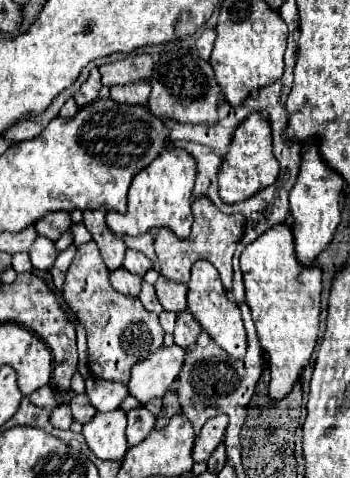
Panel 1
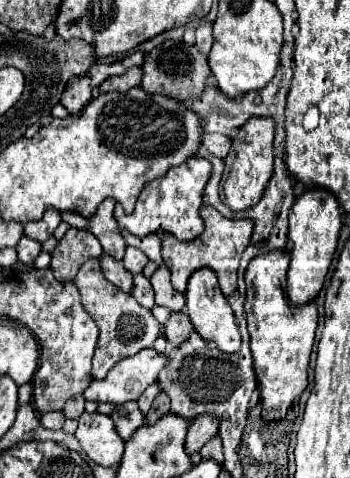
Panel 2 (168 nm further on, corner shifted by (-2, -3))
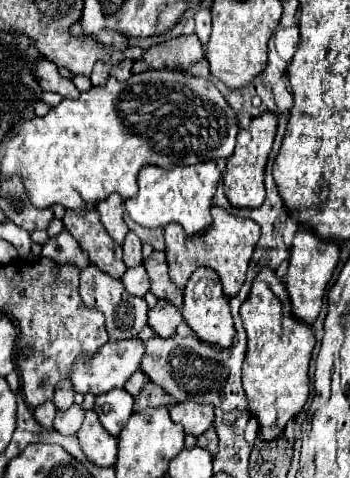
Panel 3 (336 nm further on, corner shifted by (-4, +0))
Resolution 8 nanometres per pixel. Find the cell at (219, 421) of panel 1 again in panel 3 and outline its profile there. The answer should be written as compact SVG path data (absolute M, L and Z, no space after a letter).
M193 400L179 402L167 406L171 420L179 422L187 434L203 434L207 428L213 426L213 406L211 404L197 404Z

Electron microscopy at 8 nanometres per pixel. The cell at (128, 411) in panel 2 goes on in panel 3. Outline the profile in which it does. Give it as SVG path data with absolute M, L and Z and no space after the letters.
M115 388L105 394L99 394L95 396L93 412L97 412L103 428L111 436L117 436L125 426L125 422L129 420L129 416L133 414L133 396L123 388Z

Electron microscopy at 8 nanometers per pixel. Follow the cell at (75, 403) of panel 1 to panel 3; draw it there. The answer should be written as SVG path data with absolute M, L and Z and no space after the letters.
M61 380L59 386L55 388L55 394L53 394L53 404L59 408L59 410L67 410L69 406L73 406L73 388L71 388L71 382L69 380Z

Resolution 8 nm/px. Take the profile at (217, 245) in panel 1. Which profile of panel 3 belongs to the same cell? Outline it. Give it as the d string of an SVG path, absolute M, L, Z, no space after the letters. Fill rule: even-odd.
M213 206L211 210L213 214L213 228L209 228L203 234L197 236L189 236L185 234L185 230L179 224L169 224L165 228L165 254L167 254L167 264L169 264L169 276L173 280L175 286L179 286L181 290L187 286L187 280L191 278L191 274L201 268L213 268L223 284L223 292L231 298L239 292L239 288L245 282L245 274L247 274L247 266L249 260L253 256L255 244L261 236L261 230L257 226L257 222L253 222L251 218L237 218L231 216L229 212L225 212L223 208ZM223 226L233 226L233 228L223 228Z

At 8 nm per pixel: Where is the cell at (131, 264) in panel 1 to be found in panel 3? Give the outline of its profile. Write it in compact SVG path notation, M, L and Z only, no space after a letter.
M129 232L125 236L125 242L123 242L123 262L125 262L127 268L139 266L143 262L143 256L141 256L141 240L137 238L135 232Z

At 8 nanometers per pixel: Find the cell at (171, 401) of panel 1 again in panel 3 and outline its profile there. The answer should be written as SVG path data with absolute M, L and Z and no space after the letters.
M147 382L147 384L141 388L141 392L135 396L133 410L139 412L139 410L145 410L145 408L149 408L149 406L167 406L167 404L171 404L171 402L173 402L173 398L171 398L161 386L157 386L157 384L153 384L153 382Z

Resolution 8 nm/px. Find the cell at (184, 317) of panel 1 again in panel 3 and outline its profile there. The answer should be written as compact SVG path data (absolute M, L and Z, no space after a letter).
M159 300L157 306L155 306L155 308L149 308L149 312L147 312L147 324L149 324L149 326L153 328L153 332L155 332L157 336L161 336L161 338L173 336L177 324L179 324L181 320L183 320L183 318L181 318L181 312L179 312L173 304L169 304L169 302L165 302L165 300Z

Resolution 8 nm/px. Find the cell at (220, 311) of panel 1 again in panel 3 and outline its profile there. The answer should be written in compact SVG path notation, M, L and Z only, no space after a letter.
M197 268L195 274L189 278L185 292L183 292L183 310L181 310L185 322L191 326L191 330L199 336L199 340L209 342L213 346L229 348L235 338L235 328L233 328L233 318L229 312L227 296L223 294L221 280L215 270L211 268Z

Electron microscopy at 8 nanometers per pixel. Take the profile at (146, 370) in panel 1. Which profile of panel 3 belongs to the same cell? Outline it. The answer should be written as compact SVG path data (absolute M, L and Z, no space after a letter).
M135 338L121 340L121 342L107 342L93 356L81 354L73 362L73 368L71 368L71 374L69 374L73 390L79 392L79 394L87 394L87 392L103 394L103 392L109 392L113 388L123 388L125 382L129 380L129 376L139 370L141 354L143 354L143 342L135 340Z

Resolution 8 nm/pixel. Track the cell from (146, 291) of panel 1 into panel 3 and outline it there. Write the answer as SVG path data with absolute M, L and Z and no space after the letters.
M143 266L127 268L125 274L121 276L121 282L135 296L143 296L145 292L149 292L149 278L147 278L147 272Z

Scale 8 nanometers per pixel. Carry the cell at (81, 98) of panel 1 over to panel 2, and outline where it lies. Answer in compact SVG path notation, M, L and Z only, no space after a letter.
M75 77L71 85L61 95L61 105L67 107L69 113L79 113L91 101L91 81L89 77Z

